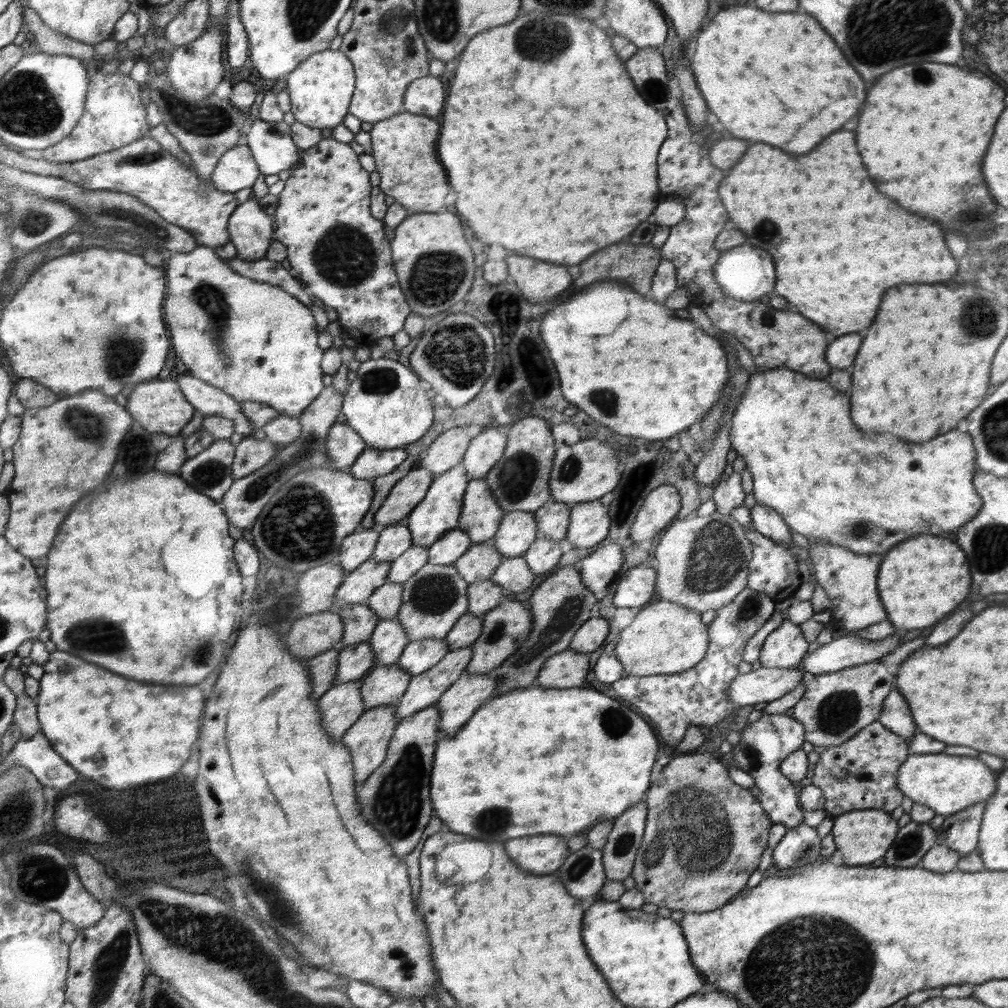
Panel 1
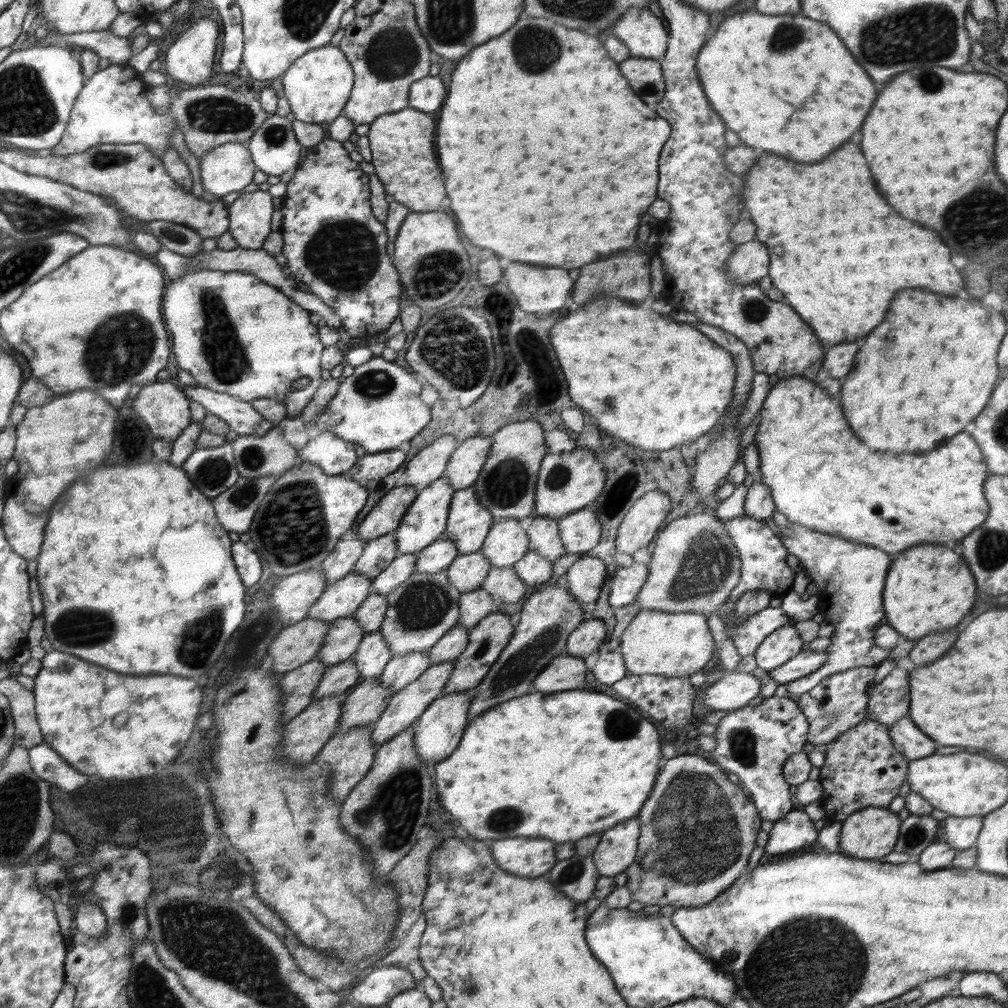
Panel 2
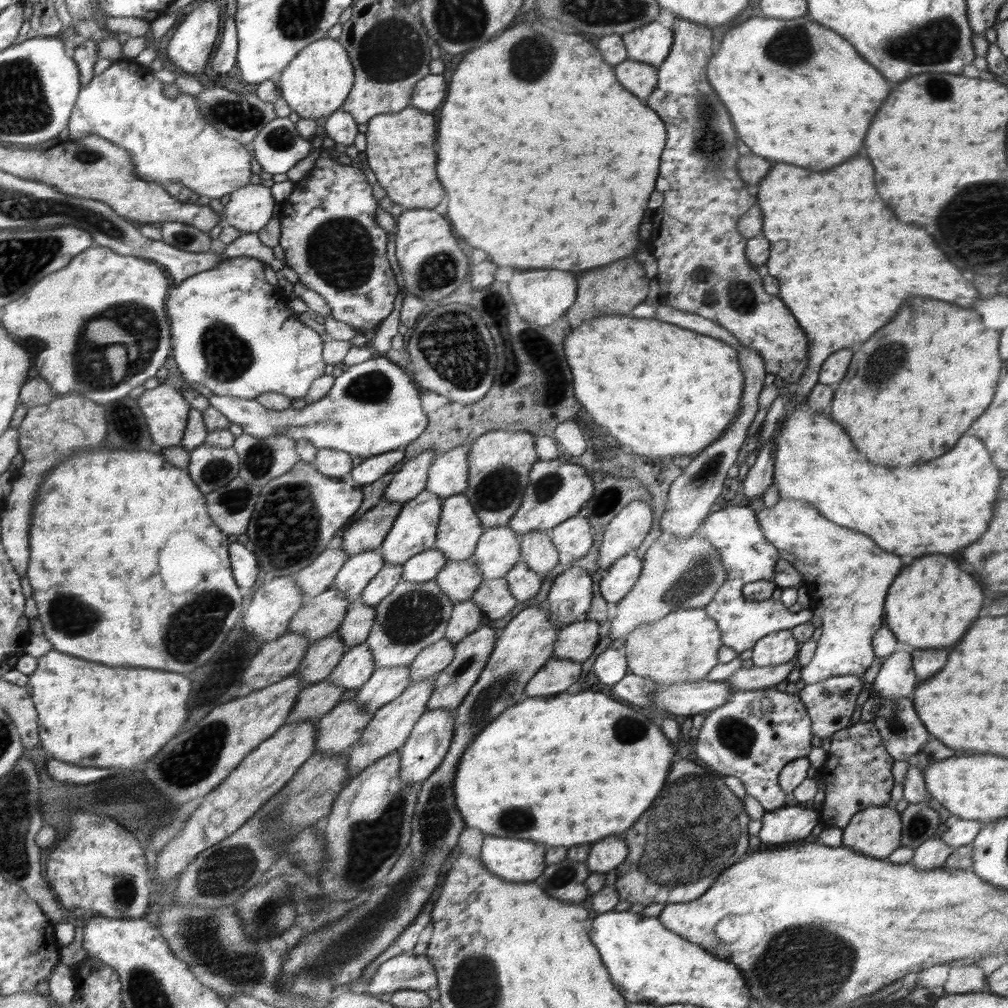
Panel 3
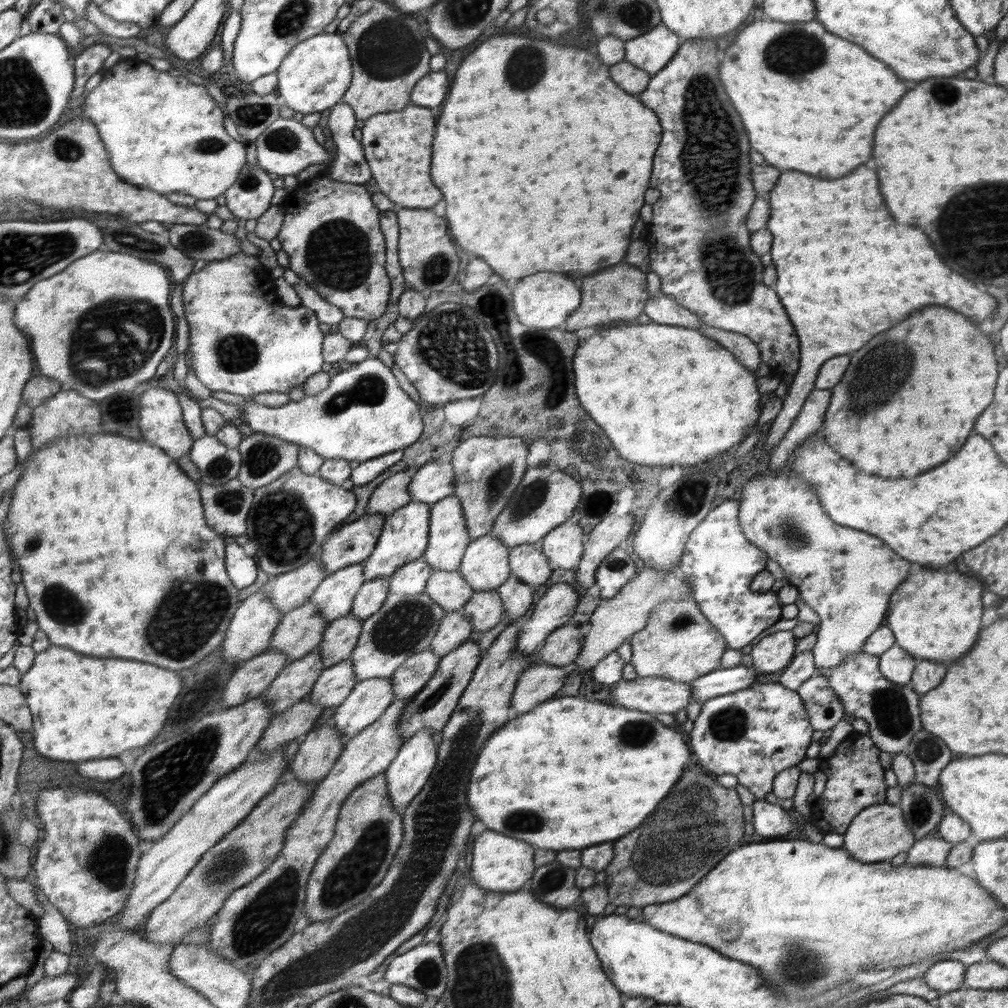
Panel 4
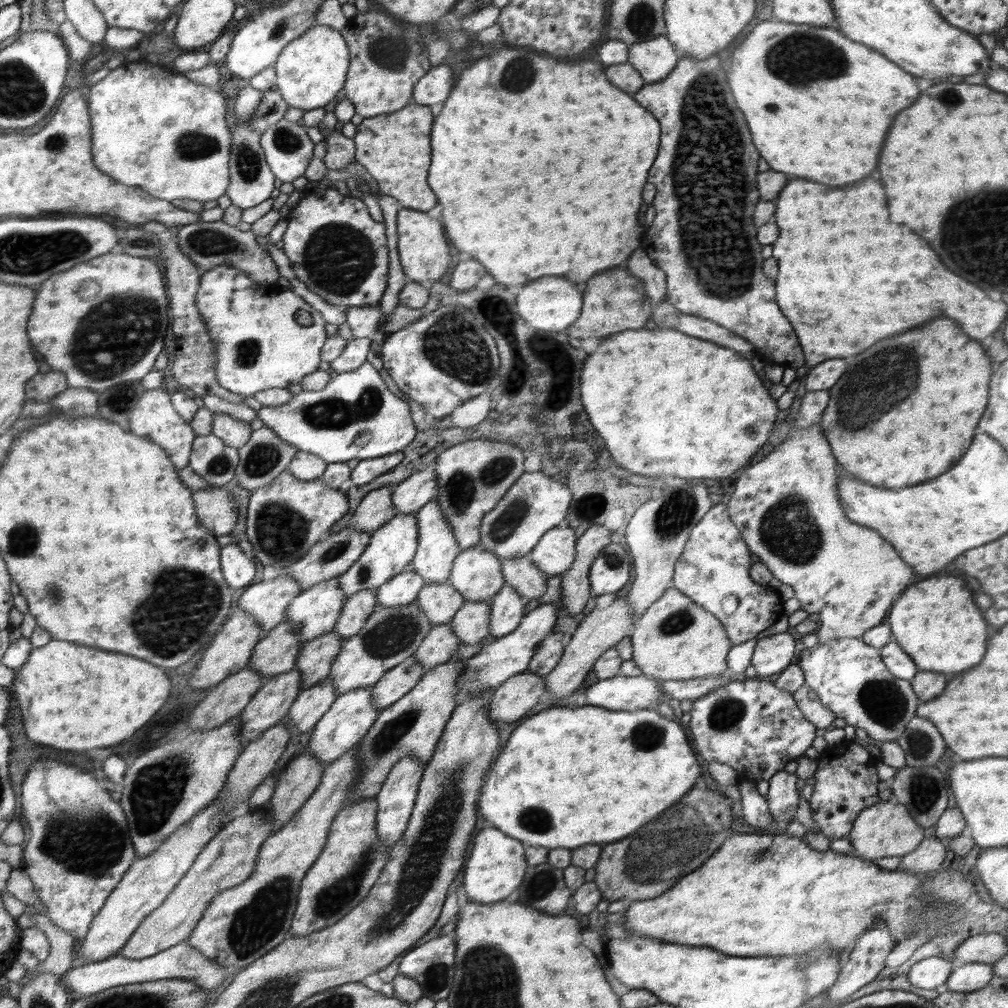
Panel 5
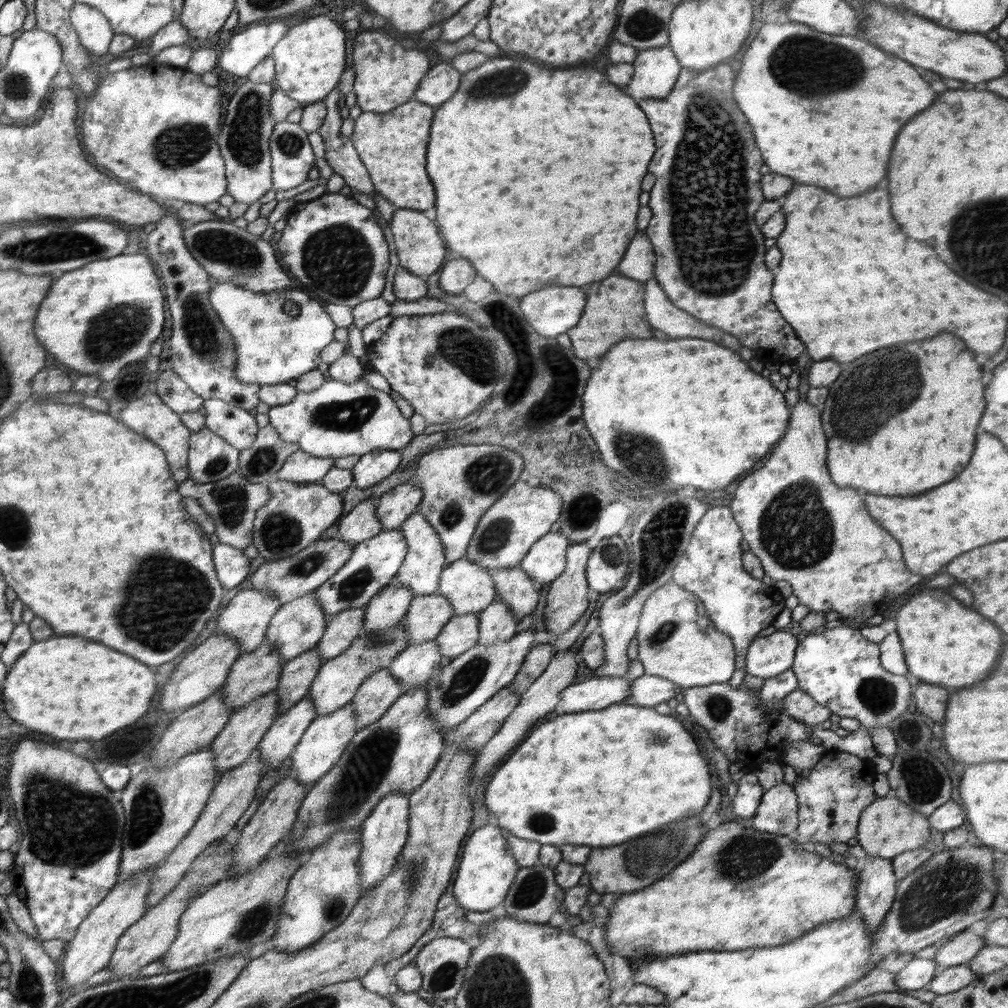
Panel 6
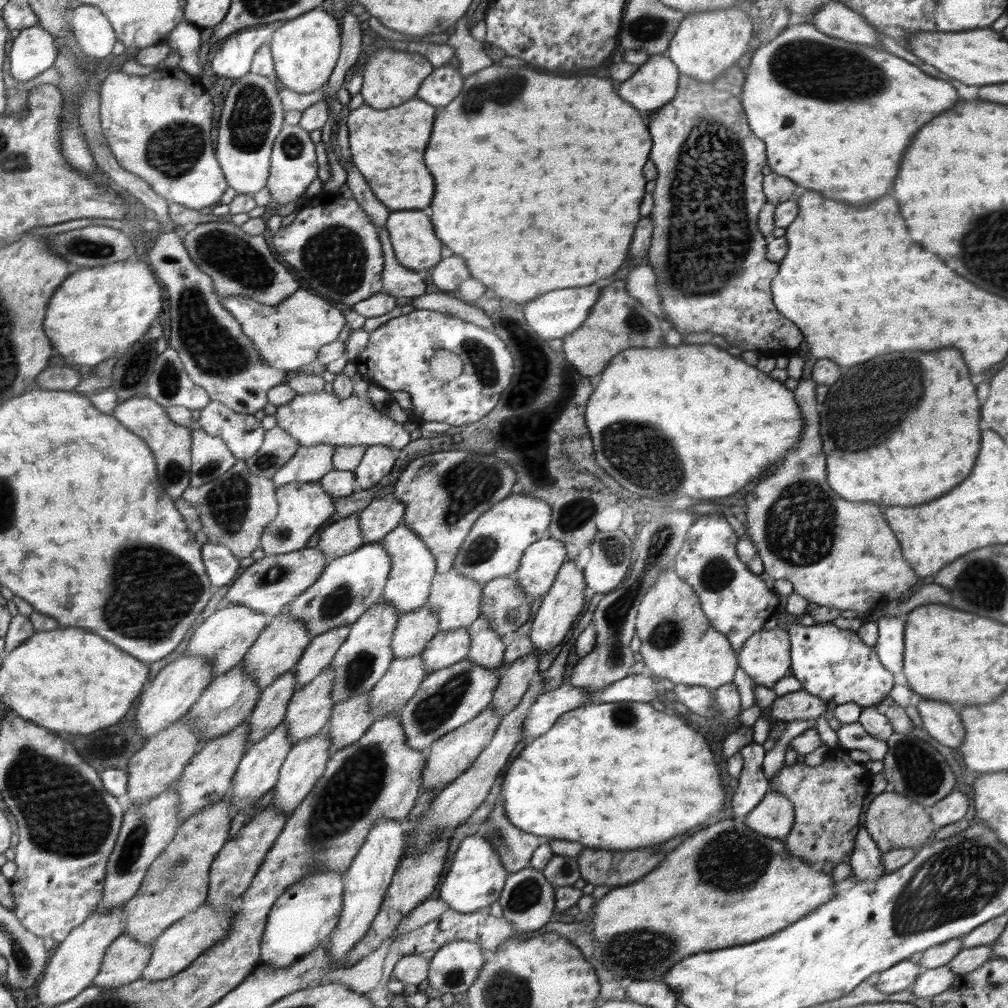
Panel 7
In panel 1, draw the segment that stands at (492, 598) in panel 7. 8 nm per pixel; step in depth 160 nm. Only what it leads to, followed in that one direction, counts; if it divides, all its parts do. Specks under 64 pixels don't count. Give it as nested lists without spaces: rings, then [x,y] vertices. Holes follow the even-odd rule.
[[[552,501],[544,504],[538,511],[534,511],[538,524],[538,537],[553,541],[566,538],[567,528],[571,522],[571,506],[563,502]]]

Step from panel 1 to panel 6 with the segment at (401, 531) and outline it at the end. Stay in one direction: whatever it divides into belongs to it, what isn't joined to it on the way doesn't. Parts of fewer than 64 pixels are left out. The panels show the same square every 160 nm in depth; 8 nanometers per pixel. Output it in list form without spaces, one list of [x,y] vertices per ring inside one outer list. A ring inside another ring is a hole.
[[[312,591],[309,595],[302,596],[294,600],[292,603],[288,602],[276,612],[269,624],[264,642],[271,647],[279,650],[283,664],[289,660],[296,658],[299,654],[306,652],[308,649],[313,649],[317,646],[318,641],[322,638],[329,617],[323,613],[320,603],[316,600],[316,594]]]

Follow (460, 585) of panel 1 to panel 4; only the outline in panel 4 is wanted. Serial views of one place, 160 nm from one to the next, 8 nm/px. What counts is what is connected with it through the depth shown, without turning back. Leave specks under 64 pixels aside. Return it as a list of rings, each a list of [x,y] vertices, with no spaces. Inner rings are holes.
[[[424,591],[388,594],[380,610],[364,621],[357,646],[349,656],[358,682],[390,677],[410,656],[430,648],[445,615],[445,610]]]

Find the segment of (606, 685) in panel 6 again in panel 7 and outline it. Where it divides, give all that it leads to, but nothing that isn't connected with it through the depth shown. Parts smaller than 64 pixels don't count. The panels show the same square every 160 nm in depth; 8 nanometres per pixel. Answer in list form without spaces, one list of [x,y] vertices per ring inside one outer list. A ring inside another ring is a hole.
[[[564,684],[539,696],[523,724],[519,749],[526,742],[542,736],[542,733],[545,733],[548,728],[552,728],[560,716],[584,705],[587,696],[589,696],[588,691]]]

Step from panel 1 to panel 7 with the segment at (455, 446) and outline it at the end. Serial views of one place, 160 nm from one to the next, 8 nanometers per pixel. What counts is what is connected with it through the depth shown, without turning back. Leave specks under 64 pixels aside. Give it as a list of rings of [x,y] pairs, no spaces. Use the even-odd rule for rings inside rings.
[[[352,513],[346,518],[331,524],[320,535],[318,547],[329,559],[329,563],[339,556],[350,554],[365,543],[360,530],[359,513]]]

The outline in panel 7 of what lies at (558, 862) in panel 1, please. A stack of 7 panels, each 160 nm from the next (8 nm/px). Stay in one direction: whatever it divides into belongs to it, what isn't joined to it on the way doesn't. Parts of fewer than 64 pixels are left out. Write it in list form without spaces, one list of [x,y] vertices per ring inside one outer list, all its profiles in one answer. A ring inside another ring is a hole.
[[[476,834],[467,837],[451,858],[450,871],[446,875],[445,882],[441,884],[438,898],[447,902],[450,909],[461,913],[471,913],[490,907],[500,898],[508,879],[508,873],[498,855],[489,840],[484,840],[484,836]]]

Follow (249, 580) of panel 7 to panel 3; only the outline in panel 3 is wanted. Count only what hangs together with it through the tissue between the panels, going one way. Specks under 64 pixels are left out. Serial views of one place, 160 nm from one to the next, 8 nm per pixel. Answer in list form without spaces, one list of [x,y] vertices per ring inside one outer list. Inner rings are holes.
[[[381,499],[376,506],[365,510],[360,520],[342,533],[341,547],[349,558],[359,552],[380,547],[393,528],[397,516],[401,514],[403,505],[401,502]]]

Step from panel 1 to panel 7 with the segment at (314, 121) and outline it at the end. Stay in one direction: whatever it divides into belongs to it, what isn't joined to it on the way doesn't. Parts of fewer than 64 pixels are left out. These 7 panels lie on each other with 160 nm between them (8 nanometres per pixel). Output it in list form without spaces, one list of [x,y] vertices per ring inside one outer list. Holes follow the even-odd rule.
[[[319,7],[285,21],[275,31],[269,45],[275,68],[273,78],[280,86],[300,94],[313,93],[329,82],[337,66],[338,52],[341,52],[340,28],[332,15]]]

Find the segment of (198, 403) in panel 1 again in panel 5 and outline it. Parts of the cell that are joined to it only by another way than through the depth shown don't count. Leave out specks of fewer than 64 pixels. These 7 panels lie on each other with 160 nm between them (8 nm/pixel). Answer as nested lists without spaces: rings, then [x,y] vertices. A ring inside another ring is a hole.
[[[365,361],[358,368],[338,373],[329,384],[320,391],[302,391],[293,396],[286,404],[276,407],[262,407],[257,417],[264,427],[271,428],[288,444],[299,450],[310,452],[322,458],[326,463],[350,461],[386,456],[404,451],[413,442],[416,428],[410,418],[410,408],[404,399],[394,396],[386,387],[380,373],[370,362]]]

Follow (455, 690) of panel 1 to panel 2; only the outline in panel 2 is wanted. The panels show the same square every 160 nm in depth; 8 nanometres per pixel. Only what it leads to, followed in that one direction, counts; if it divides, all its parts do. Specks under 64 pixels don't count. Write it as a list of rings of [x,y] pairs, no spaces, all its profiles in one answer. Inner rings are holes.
[[[464,690],[441,695],[417,720],[415,747],[427,765],[435,766],[440,760],[448,758],[460,746],[467,727],[471,704],[473,704],[471,693],[472,690]]]

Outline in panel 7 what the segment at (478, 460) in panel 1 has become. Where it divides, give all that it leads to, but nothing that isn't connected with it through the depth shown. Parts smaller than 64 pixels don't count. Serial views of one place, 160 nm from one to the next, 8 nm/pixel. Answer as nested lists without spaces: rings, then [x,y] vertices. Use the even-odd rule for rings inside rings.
[[[392,494],[382,497],[380,500],[372,501],[366,509],[359,513],[360,530],[365,542],[373,543],[385,538],[389,532],[392,532],[404,519],[405,504],[396,500]]]

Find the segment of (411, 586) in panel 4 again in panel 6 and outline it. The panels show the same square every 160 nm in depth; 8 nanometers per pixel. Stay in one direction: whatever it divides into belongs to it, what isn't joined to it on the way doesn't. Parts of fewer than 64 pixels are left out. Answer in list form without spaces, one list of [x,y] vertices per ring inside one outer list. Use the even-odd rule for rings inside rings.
[[[396,578],[374,597],[365,607],[364,633],[384,631],[405,618],[413,592]]]

